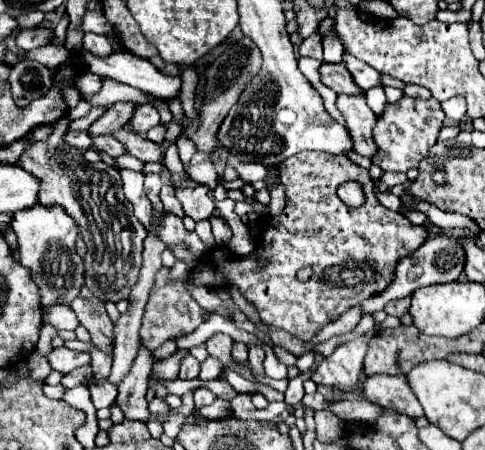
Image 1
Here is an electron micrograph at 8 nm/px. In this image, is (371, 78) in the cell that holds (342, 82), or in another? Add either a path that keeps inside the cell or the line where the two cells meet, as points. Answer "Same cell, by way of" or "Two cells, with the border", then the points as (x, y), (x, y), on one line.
Two cells, with the border (341, 62), (344, 64), (345, 70), (349, 71), (349, 74), (352, 76), (353, 82), (356, 83), (356, 85), (365, 92)

